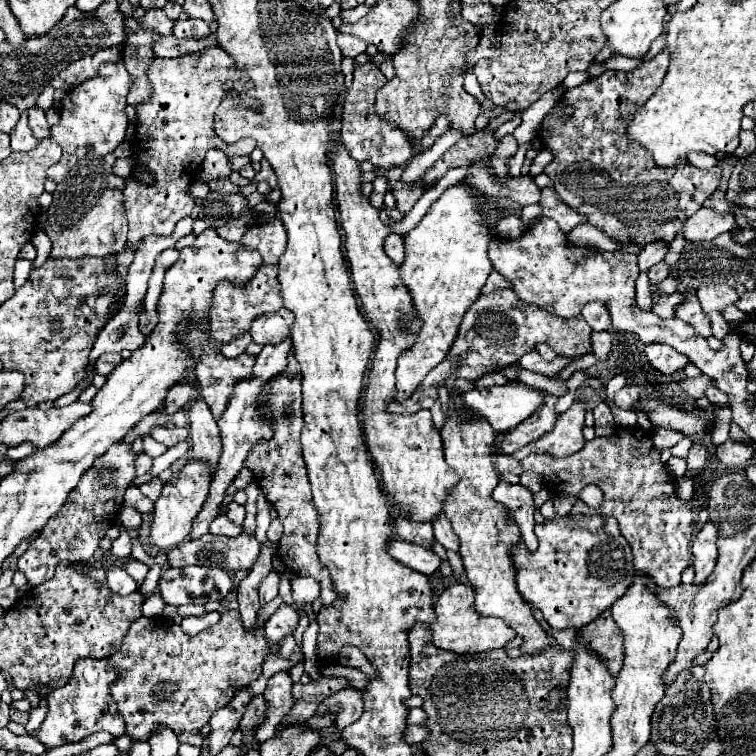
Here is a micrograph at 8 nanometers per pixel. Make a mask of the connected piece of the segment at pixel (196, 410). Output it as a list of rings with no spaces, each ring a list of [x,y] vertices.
[[[192,400],[192,404],[188,404],[186,408],[186,414],[188,414],[192,456],[206,460],[216,470],[222,452],[222,440],[220,440],[220,428],[212,418],[208,404],[204,400]]]

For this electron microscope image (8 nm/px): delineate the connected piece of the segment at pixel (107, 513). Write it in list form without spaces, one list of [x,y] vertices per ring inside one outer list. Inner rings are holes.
[[[120,442],[112,444],[88,472],[80,478],[80,484],[70,492],[68,500],[64,502],[64,508],[48,520],[48,524],[42,528],[38,538],[28,546],[28,550],[18,558],[18,570],[24,572],[30,586],[38,586],[54,576],[54,568],[60,560],[70,562],[84,562],[90,560],[92,554],[98,548],[98,542],[104,538],[106,530],[114,524],[120,508],[122,498],[128,488],[128,484],[134,480],[134,460],[136,452],[130,448],[130,444]]]

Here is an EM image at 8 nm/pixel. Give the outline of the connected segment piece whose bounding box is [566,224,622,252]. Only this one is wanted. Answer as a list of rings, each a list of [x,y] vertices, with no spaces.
[[[584,224],[584,226],[578,226],[574,228],[570,234],[566,234],[568,240],[576,246],[584,246],[584,248],[594,248],[594,250],[620,250],[622,248],[622,242],[618,242],[616,238],[612,236],[606,236],[602,230],[598,230],[596,226],[592,224]]]

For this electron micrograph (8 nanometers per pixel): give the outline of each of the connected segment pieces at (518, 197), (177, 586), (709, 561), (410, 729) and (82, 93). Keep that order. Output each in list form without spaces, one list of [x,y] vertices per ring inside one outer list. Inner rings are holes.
[[[490,160],[474,162],[470,164],[466,178],[450,186],[428,208],[420,224],[406,234],[406,260],[400,264],[400,276],[410,288],[414,308],[424,324],[414,348],[406,350],[398,358],[396,402],[410,398],[426,374],[444,360],[448,348],[456,340],[464,312],[470,308],[470,304],[476,302],[492,272],[492,262],[488,258],[488,242],[492,234],[482,216],[484,206],[480,200],[476,200],[478,196],[514,198],[520,206],[528,206],[540,200],[540,188],[534,184],[532,176],[512,178],[506,174],[504,178],[498,178]]]
[[[168,568],[158,582],[158,590],[162,600],[172,606],[206,604],[210,600],[224,600],[234,590],[234,578],[222,568]]]
[[[706,522],[702,530],[696,534],[694,544],[692,544],[694,570],[696,570],[694,584],[704,584],[706,576],[714,570],[716,556],[718,556],[716,540],[718,540],[718,528],[712,522]]]
[[[406,726],[406,730],[404,730],[404,742],[408,742],[410,746],[420,744],[426,738],[428,738],[428,732],[422,726]]]
[[[124,62],[102,64],[98,74],[84,84],[78,84],[64,94],[60,102],[60,122],[52,128],[52,140],[62,146],[62,160],[48,168],[48,180],[62,182],[70,168],[82,160],[82,154],[92,154],[94,158],[104,158],[114,152],[116,146],[124,140],[128,118],[126,118],[126,94],[132,86],[132,78],[124,68]]]

